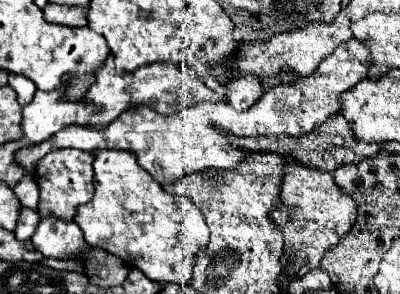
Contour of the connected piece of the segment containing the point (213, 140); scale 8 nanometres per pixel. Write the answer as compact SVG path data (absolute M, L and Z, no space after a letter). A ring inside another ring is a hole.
M350 39L344 45L338 45L330 57L326 57L320 63L320 69L312 73L312 77L296 79L292 85L276 85L270 87L248 111L236 111L228 103L198 103L190 109L184 109L176 113L174 117L158 115L156 111L148 107L136 107L124 111L116 121L112 121L104 129L82 129L78 125L72 125L68 129L62 129L52 137L50 141L44 141L40 145L24 147L16 153L16 161L26 167L26 171L32 175L32 169L36 167L36 161L44 157L52 149L122 149L136 155L138 163L142 165L154 181L160 185L178 181L186 173L194 171L206 171L206 169L228 169L232 165L238 165L248 157L250 153L244 153L244 149L236 149L228 143L224 135L218 133L214 125L220 125L224 131L234 131L234 135L292 135L302 137L310 133L316 125L322 125L330 115L338 113L342 107L340 95L348 89L352 89L356 83L360 83L372 65L370 49L358 41Z

